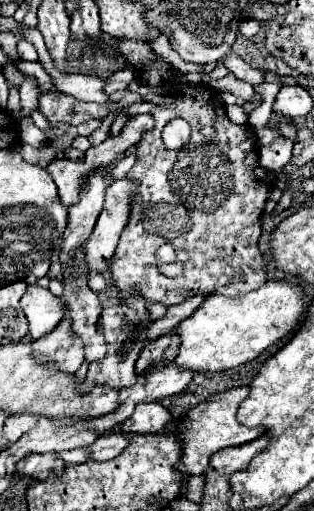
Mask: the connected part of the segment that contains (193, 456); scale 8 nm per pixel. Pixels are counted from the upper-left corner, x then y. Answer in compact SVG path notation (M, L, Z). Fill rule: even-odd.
M240 386L240 388L232 388L220 394L212 394L208 400L200 402L196 408L192 408L186 416L184 416L184 424L182 424L182 440L186 444L184 452L182 452L182 472L186 472L186 476L194 476L194 474L204 474L208 470L208 462L210 456L216 454L222 448L228 446L242 446L246 442L256 440L260 434L264 434L264 428L248 428L242 426L236 420L236 412L242 404L242 400L250 394L248 386Z

